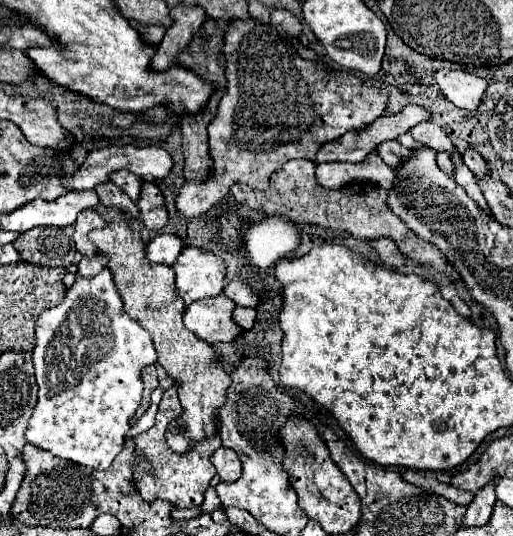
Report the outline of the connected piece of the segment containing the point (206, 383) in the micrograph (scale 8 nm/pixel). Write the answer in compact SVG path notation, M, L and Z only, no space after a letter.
M120 215L112 219L104 229L92 231L90 239L98 247L100 253L108 255L110 263L108 269L116 277L118 291L124 301L124 309L130 317L134 317L152 337L158 361L166 369L166 373L178 381L178 397L182 403L182 421L184 431L176 431L176 425L172 425L166 433L166 441L174 453L184 453L190 445L212 437L216 433L214 417L224 405L224 391L230 387L230 375L220 365L220 353L210 343L206 343L200 337L194 337L192 331L188 331L182 325L184 315L184 301L178 297L176 285L174 285L174 269L170 265L158 265L150 263L146 259L146 249L140 233L130 227L130 217Z

